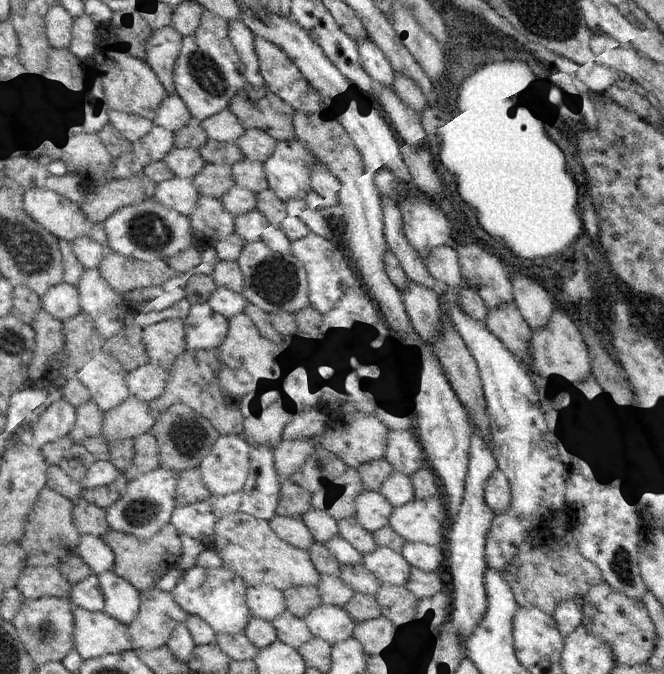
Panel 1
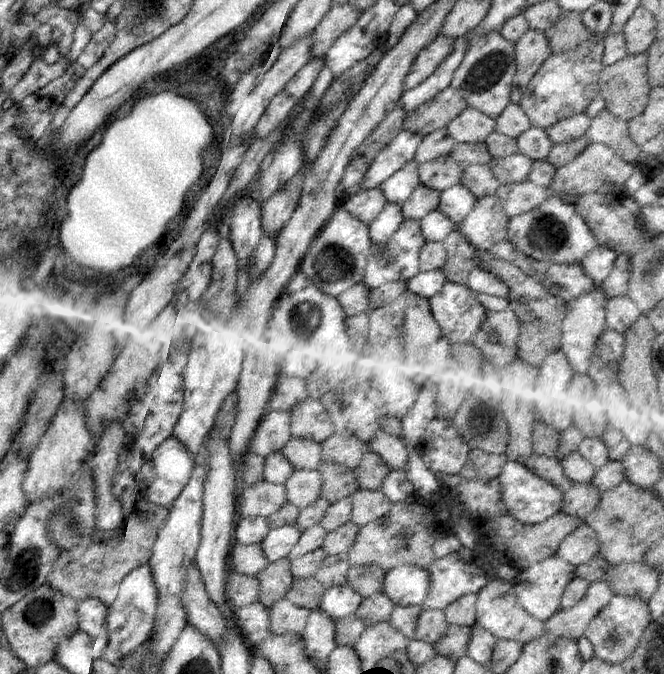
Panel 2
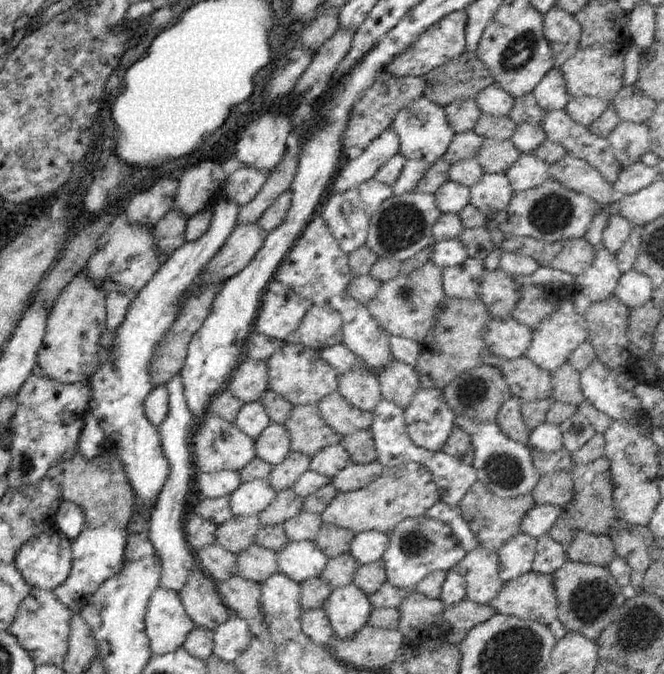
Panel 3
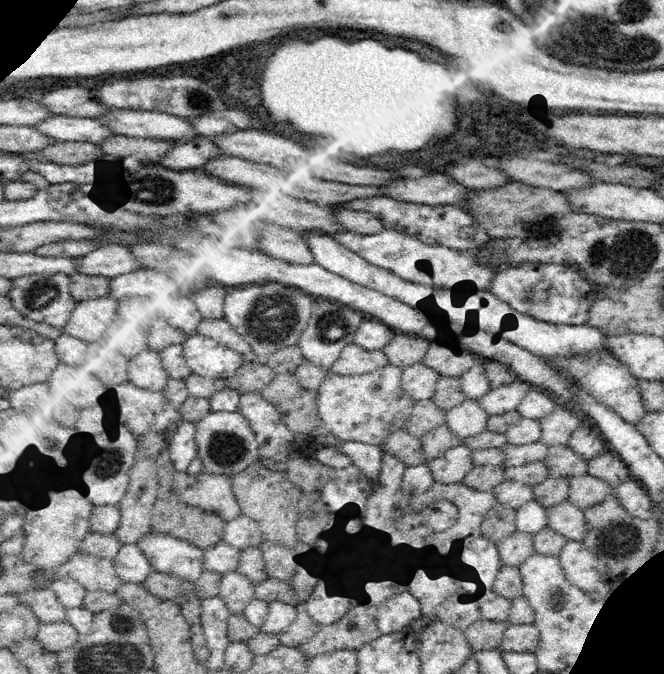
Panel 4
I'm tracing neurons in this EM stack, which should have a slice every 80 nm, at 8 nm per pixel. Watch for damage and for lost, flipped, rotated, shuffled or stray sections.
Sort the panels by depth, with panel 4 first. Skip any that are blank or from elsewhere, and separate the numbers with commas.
4, 2, 1, 3

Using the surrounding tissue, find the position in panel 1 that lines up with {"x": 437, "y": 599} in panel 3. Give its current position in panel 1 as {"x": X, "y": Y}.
{"x": 195, "y": 646}

